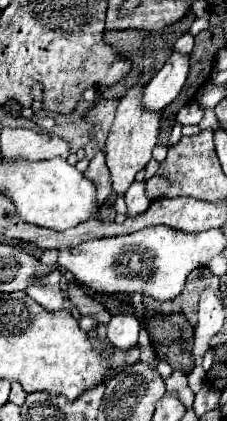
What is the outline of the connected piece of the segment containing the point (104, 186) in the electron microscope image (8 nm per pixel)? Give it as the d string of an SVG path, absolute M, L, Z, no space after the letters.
M96 152L96 156L90 160L90 166L88 166L88 170L84 172L84 176L94 182L96 190L98 190L98 204L102 204L102 202L108 198L108 194L112 192L110 172L108 172L108 168L106 168L104 152Z

